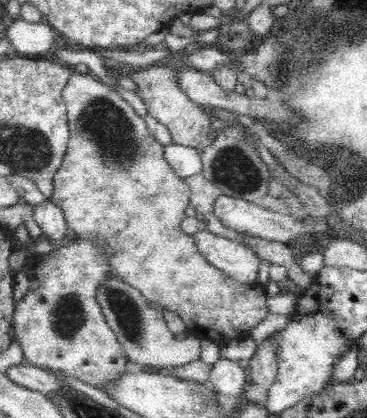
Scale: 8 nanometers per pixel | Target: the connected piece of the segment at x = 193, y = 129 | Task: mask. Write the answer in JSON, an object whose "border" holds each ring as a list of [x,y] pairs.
{"border":[[[165,64],[160,66],[150,65],[146,67],[146,70],[140,70],[140,72],[131,71],[130,78],[138,86],[138,96],[146,104],[147,114],[168,128],[174,143],[196,148],[198,144],[208,140],[208,134],[213,132],[213,130],[210,130],[210,118],[206,114],[206,109],[196,104],[184,92],[184,89],[179,87],[178,70],[177,72],[168,70]]]}

